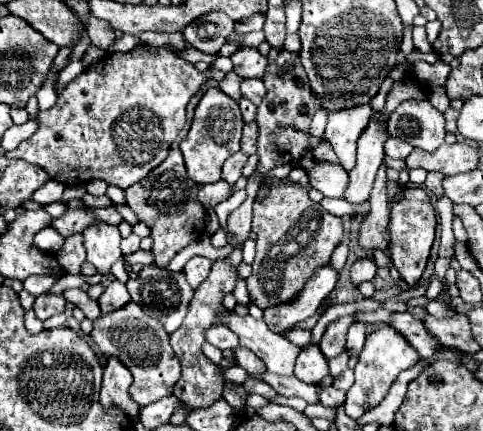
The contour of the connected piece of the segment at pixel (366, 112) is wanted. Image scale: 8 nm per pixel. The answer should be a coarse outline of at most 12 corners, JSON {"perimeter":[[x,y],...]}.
{"perimeter":[[370,105],[328,113],[324,141],[342,167],[356,161],[356,141],[372,117]]}

